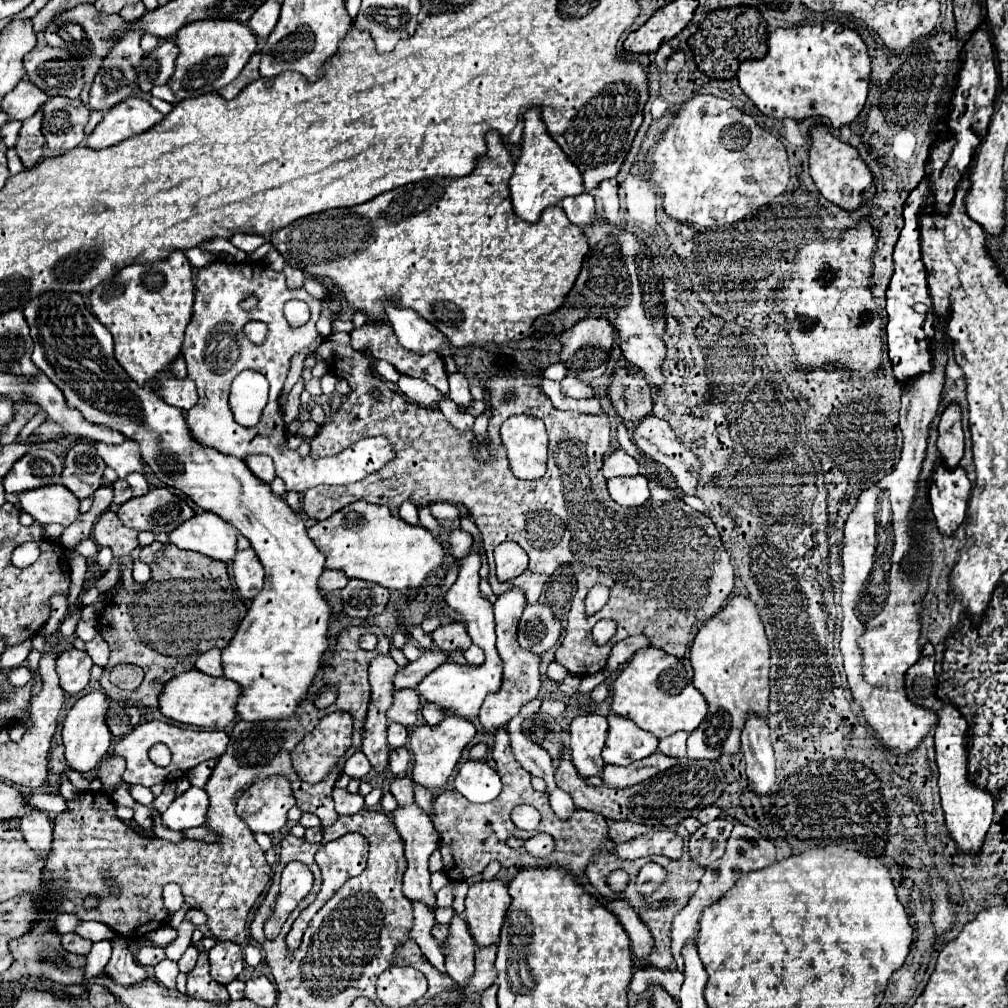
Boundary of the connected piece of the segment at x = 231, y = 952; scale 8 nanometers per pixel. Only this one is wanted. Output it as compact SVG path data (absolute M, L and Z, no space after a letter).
M228 940L216 942L216 946L208 950L208 958L212 966L212 978L220 984L228 984L236 980L244 968L242 948Z

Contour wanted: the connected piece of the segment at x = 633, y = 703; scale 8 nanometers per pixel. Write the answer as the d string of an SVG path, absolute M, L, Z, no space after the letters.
M648 646L638 650L628 666L620 672L612 688L610 710L632 720L638 728L666 738L678 730L694 732L706 716L706 700L692 684L694 670L688 658L676 658L660 648Z

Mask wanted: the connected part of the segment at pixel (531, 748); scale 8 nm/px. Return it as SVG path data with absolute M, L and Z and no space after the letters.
M537 698L525 704L518 716L514 716L508 724L508 734L510 734L510 740L512 740L512 752L516 756L516 760L520 762L520 766L524 770L528 770L532 776L540 776L546 780L546 794L550 796L550 792L556 788L556 782L554 782L554 766L552 766L552 758L548 756L548 752L530 742L524 734L522 734L522 722L524 718L530 717L532 714L538 712L541 706L541 701Z

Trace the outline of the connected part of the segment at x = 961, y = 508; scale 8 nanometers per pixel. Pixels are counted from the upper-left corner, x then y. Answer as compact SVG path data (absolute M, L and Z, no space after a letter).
M942 464L934 466L934 474L932 474L932 486L930 486L930 506L932 506L932 514L936 518L938 530L944 536L952 536L958 526L964 522L966 518L966 506L972 494L972 482L968 480L966 472L958 466L956 470L948 470Z

